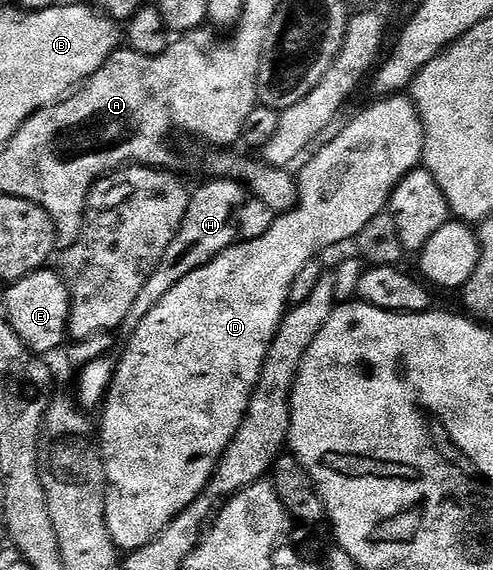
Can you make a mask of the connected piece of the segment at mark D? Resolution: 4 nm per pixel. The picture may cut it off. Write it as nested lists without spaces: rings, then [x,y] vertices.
[[[403,93],[383,97],[375,102],[379,103],[365,108],[356,119],[349,120],[340,129],[339,135],[332,134],[330,136],[332,139],[328,138],[322,144],[324,147],[319,152],[316,150],[310,156],[312,159],[300,171],[297,171],[299,181],[299,205],[297,207],[294,207],[289,213],[278,216],[269,229],[269,233],[265,233],[265,237],[236,242],[234,245],[226,247],[216,259],[211,260],[201,269],[189,273],[189,277],[185,277],[177,285],[173,285],[173,289],[169,289],[169,293],[165,293],[165,297],[161,297],[161,301],[157,301],[153,313],[149,313],[149,317],[145,317],[145,321],[141,321],[141,325],[135,331],[130,332],[128,339],[131,340],[128,341],[123,356],[118,356],[115,380],[111,382],[111,389],[101,407],[103,428],[100,426],[97,431],[99,450],[103,452],[103,472],[107,474],[107,524],[115,546],[119,548],[120,552],[130,553],[152,543],[167,528],[169,521],[173,521],[173,517],[181,514],[199,496],[201,489],[205,489],[205,485],[211,479],[211,474],[215,471],[215,466],[225,453],[225,449],[233,441],[233,437],[249,409],[251,394],[255,392],[255,386],[261,377],[261,369],[269,345],[273,341],[284,315],[289,310],[287,298],[289,297],[289,289],[293,285],[293,277],[297,277],[297,273],[301,273],[301,269],[305,269],[305,265],[316,262],[322,251],[327,251],[330,247],[337,246],[338,243],[350,244],[354,241],[361,233],[361,229],[365,229],[365,225],[369,225],[369,221],[373,221],[373,217],[384,214],[388,210],[387,202],[390,199],[389,213],[397,225],[397,233],[401,236],[403,250],[407,253],[422,251],[424,245],[429,241],[429,237],[433,237],[433,233],[437,233],[437,229],[441,229],[441,225],[445,225],[452,218],[449,205],[445,201],[445,193],[441,193],[441,185],[437,185],[435,178],[426,169],[411,171],[415,166],[418,168],[423,162],[423,122],[419,119],[415,104]]]

